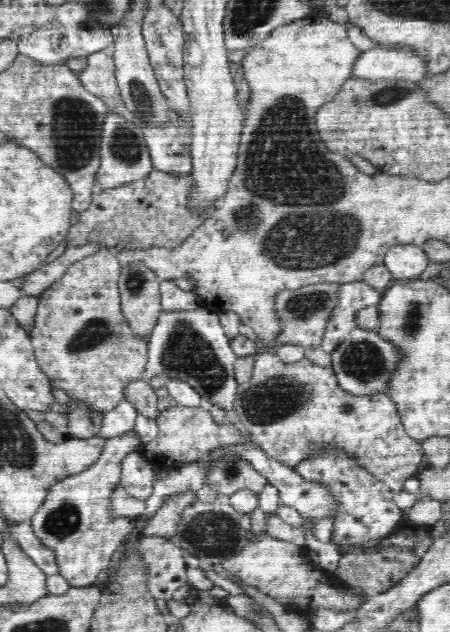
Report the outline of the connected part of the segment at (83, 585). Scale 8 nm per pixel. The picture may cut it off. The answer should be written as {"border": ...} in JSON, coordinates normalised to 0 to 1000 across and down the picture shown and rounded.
{"border":[[[298,677],[276,688],[240,693],[218,731],[189,747],[142,756],[120,767],[67,824],[76,848],[122,875],[131,908],[153,919],[160,930],[191,932],[211,926],[222,903],[247,889],[251,873],[300,840],[298,823],[276,818],[242,823],[242,785],[267,764],[273,726],[307,717],[313,703]]]}

